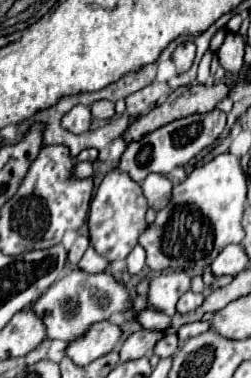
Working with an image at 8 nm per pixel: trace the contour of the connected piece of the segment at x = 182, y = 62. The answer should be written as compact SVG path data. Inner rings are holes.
M187 41L187 43L181 43L177 45L175 53L173 53L173 61L175 61L175 67L177 67L177 73L183 73L191 67L195 59L195 43Z

